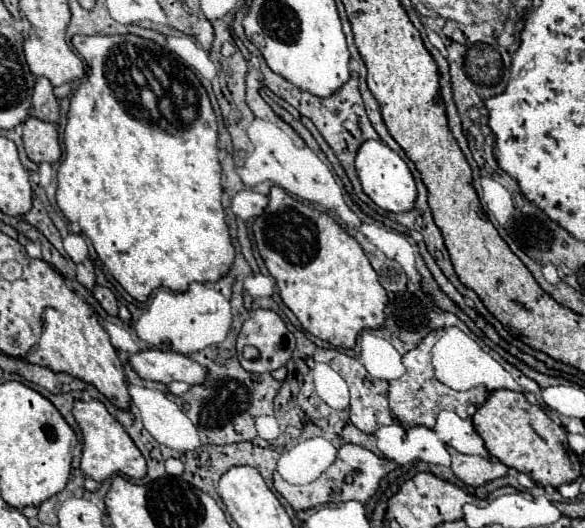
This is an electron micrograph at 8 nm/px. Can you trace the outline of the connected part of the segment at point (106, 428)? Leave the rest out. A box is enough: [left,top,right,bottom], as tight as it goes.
[73,400,147,482]

